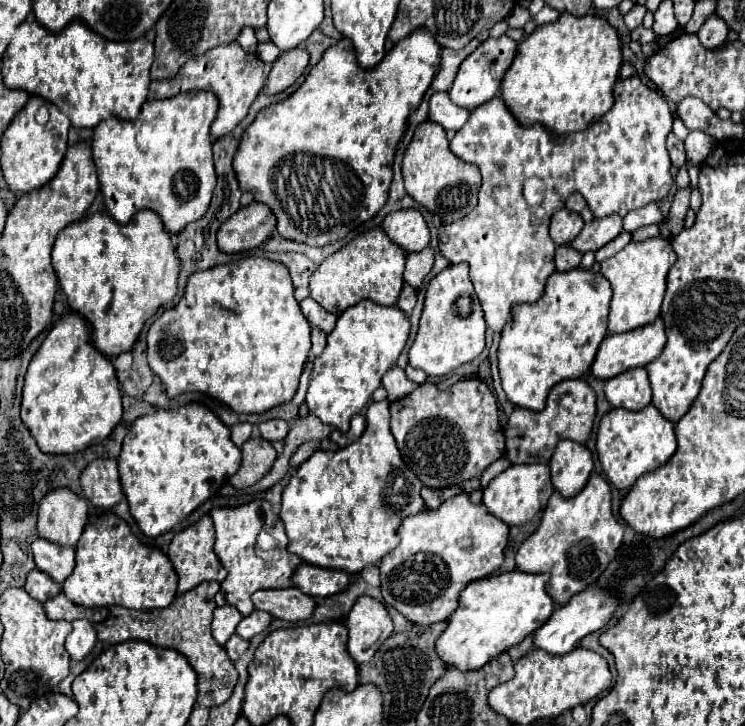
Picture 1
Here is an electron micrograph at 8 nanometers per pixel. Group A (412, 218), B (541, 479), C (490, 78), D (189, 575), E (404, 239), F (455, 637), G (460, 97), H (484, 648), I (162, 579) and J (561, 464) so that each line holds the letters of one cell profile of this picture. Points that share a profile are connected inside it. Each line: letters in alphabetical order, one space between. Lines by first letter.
A E
B
C G
D
F H
I
J

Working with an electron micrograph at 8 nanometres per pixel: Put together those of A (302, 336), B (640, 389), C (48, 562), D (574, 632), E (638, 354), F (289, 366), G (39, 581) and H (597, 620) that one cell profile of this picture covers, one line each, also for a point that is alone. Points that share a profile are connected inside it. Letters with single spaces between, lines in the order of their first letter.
A F
B
C
D H
E
G

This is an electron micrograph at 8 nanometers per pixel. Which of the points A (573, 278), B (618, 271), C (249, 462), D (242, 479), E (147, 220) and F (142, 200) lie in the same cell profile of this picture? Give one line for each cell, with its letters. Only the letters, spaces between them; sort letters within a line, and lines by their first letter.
A
B
C D
E
F

